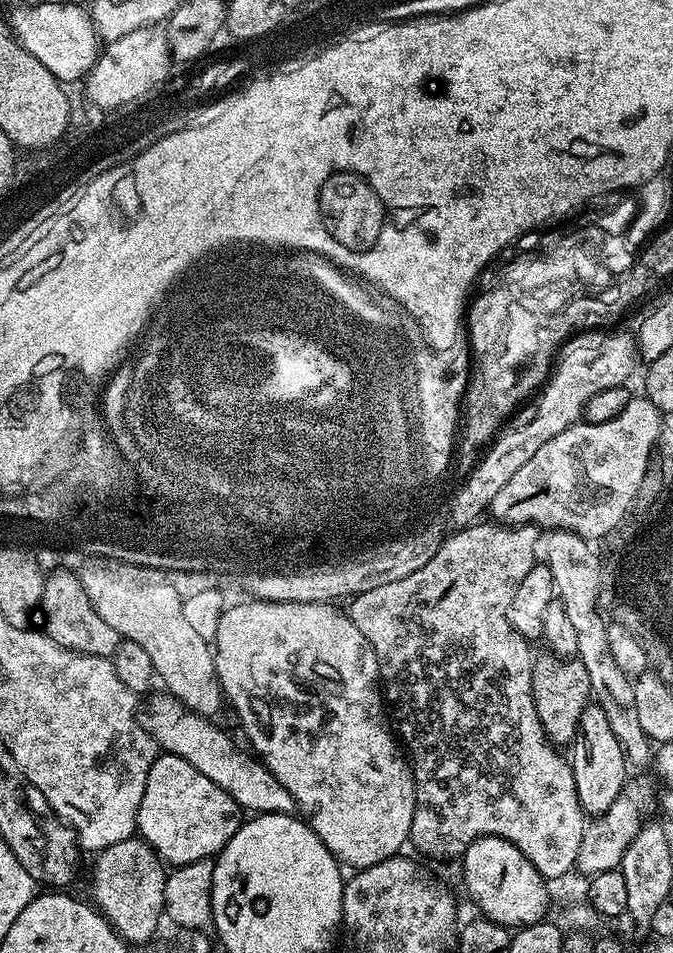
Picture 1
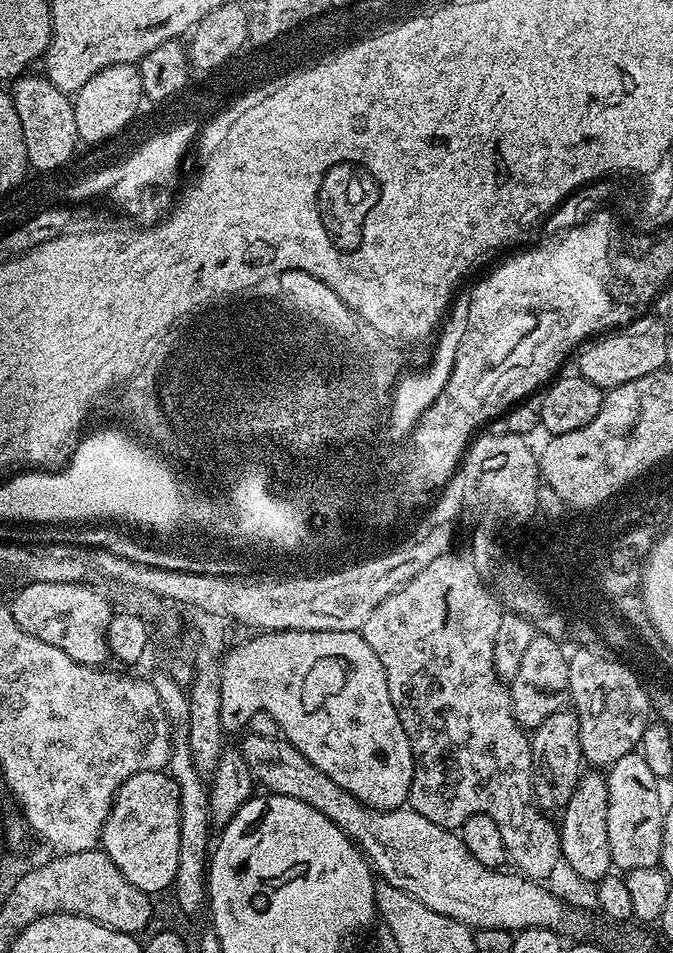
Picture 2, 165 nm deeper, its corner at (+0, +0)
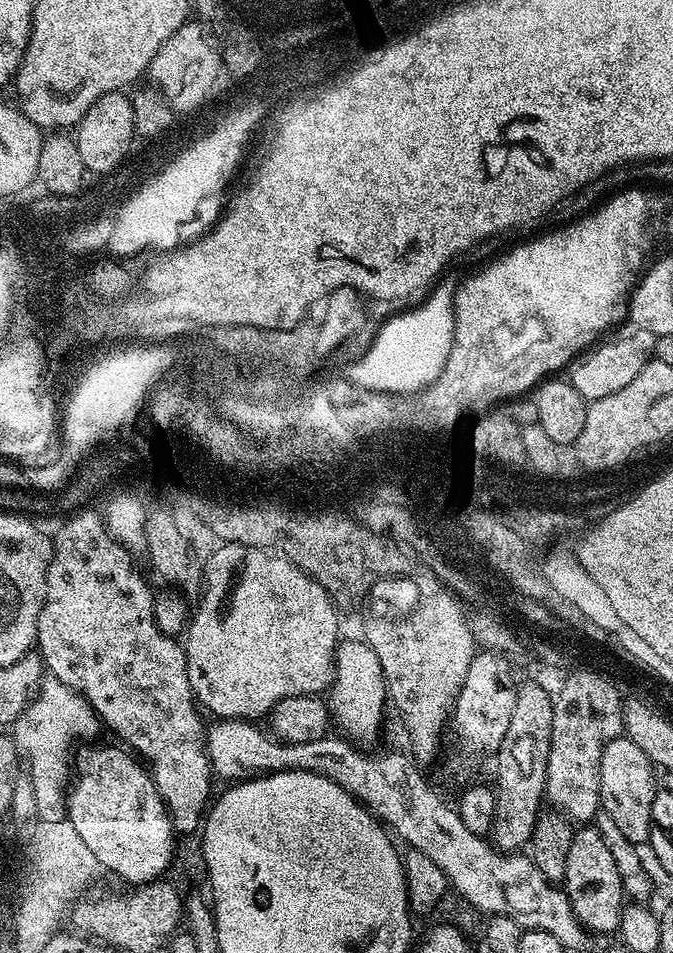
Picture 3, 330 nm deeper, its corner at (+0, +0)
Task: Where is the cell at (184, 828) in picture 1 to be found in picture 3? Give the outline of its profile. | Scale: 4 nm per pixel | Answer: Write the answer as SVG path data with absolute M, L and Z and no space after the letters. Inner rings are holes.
M123 747L120 748L88 748L81 756L79 753L80 781L76 789L74 784L67 797L66 819L78 830L79 837L86 842L100 868L109 868L114 875L129 880L127 883L132 886L151 884L153 880L159 880L165 875L168 863L170 866L174 860L172 817L168 815L164 799L160 797L145 765L129 755Z

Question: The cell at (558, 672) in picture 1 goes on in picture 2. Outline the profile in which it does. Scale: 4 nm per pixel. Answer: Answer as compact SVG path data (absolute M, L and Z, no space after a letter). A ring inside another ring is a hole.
M563 708L546 718L531 733L533 800L544 812L560 812L569 804L573 790L582 774L583 756L578 741L578 720L575 711Z

